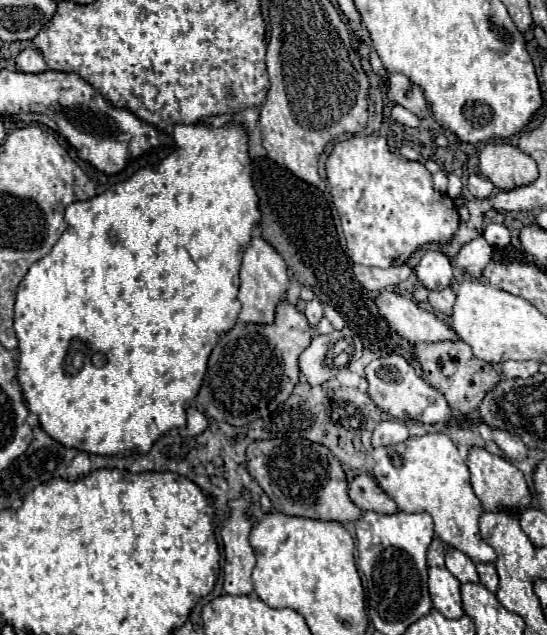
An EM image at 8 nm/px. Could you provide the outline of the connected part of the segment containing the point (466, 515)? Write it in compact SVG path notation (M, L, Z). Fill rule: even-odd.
M426 433L422 437L410 437L398 445L376 447L372 449L372 459L374 479L396 501L400 511L430 513L434 519L434 533L446 545L464 551L474 563L492 563L496 559L494 549L478 531L482 503L472 491L468 467L446 433Z

